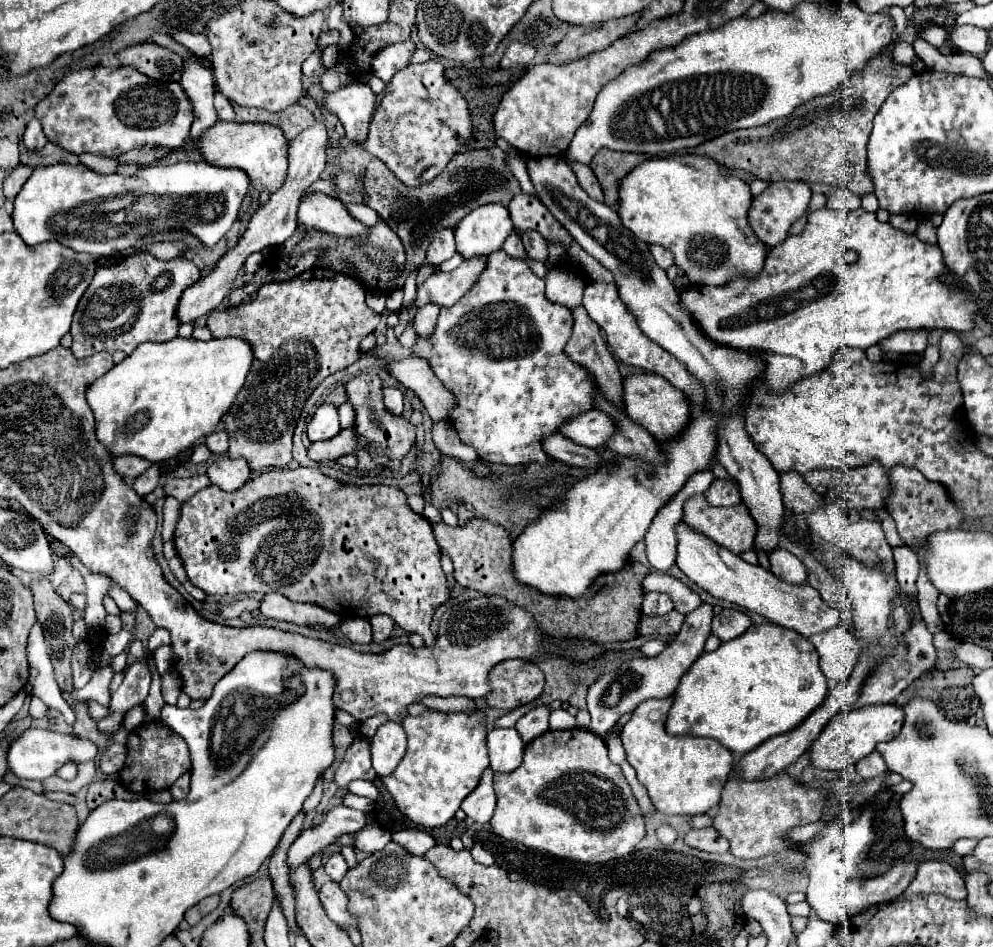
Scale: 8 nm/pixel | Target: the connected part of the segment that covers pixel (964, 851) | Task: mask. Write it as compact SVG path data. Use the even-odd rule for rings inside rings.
M958 840L958 842L954 842L954 846L950 848L954 854L958 854L958 856L968 856L972 850L974 850L974 846L976 846L976 840Z

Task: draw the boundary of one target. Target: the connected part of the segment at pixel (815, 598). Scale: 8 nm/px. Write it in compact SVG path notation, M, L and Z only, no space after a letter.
M684 522L676 524L676 566L700 588L704 588L714 598L722 598L728 602L734 602L750 612L756 612L764 618L768 618L772 624L778 624L782 628L790 628L798 632L800 636L808 638L818 632L832 630L840 624L840 614L826 606L820 598L818 590L812 586L790 586L772 576L762 566L746 564L740 556L732 554L730 550L722 548L720 544L708 540L708 536L696 532Z

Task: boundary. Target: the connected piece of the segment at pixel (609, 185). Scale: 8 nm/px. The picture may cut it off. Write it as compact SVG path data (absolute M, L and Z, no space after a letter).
M608 148L596 152L596 156L590 162L590 168L604 190L606 204L618 202L620 182L624 180L624 176L628 176L628 172L632 172L632 168L640 166L646 160L650 160L650 156L634 154L634 152L614 152Z

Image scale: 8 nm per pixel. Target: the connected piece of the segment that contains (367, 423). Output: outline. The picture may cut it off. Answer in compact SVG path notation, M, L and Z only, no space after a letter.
M362 372L360 376L352 378L346 384L346 392L348 392L348 402L356 408L356 432L358 436L372 446L370 452L358 452L358 470L368 472L374 470L376 466L386 466L392 470L400 468L400 460L404 458L404 454L414 446L414 426L410 422L406 422L404 418L392 416L384 404L382 404L382 382L378 378L378 374L370 374L370 372Z

